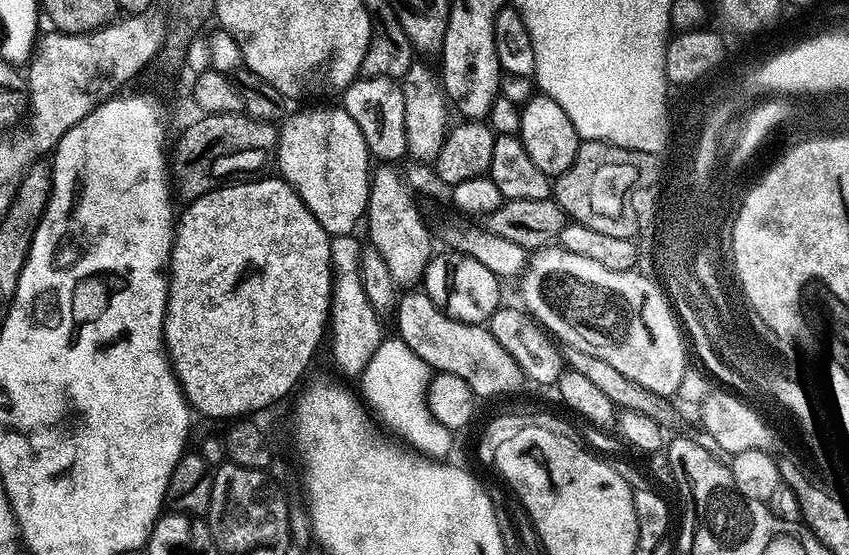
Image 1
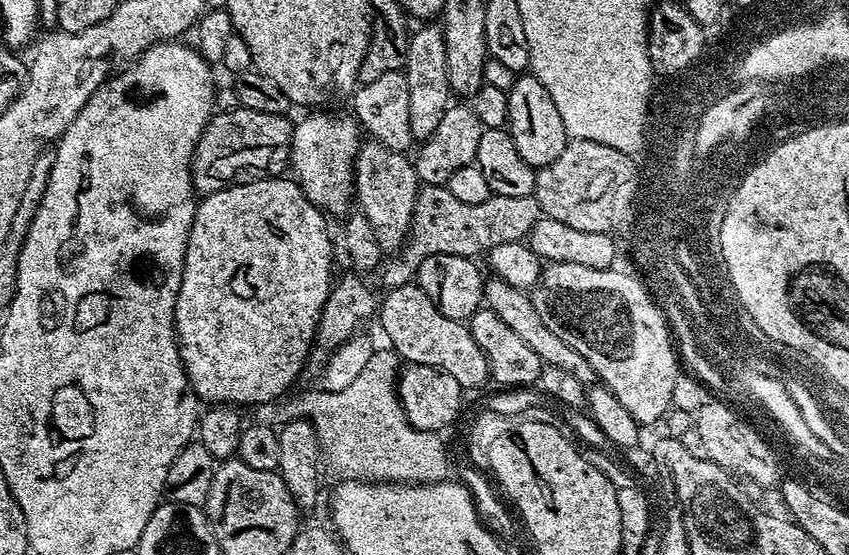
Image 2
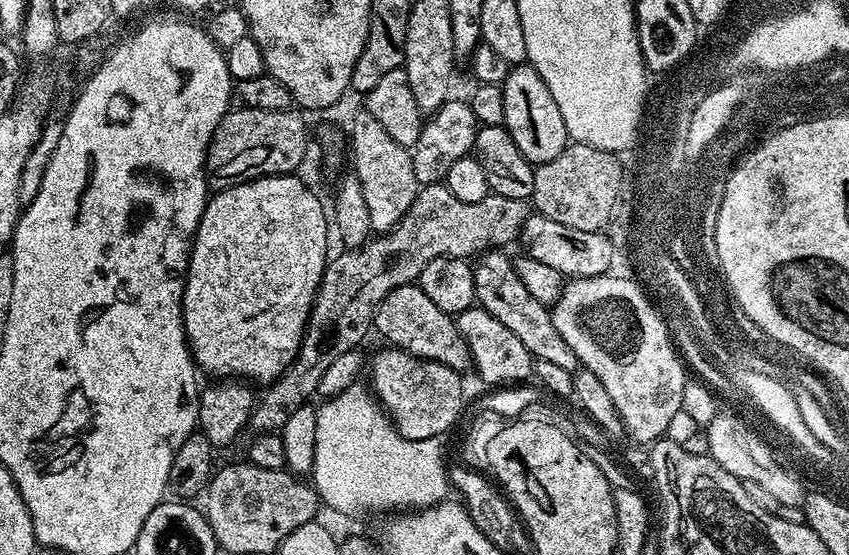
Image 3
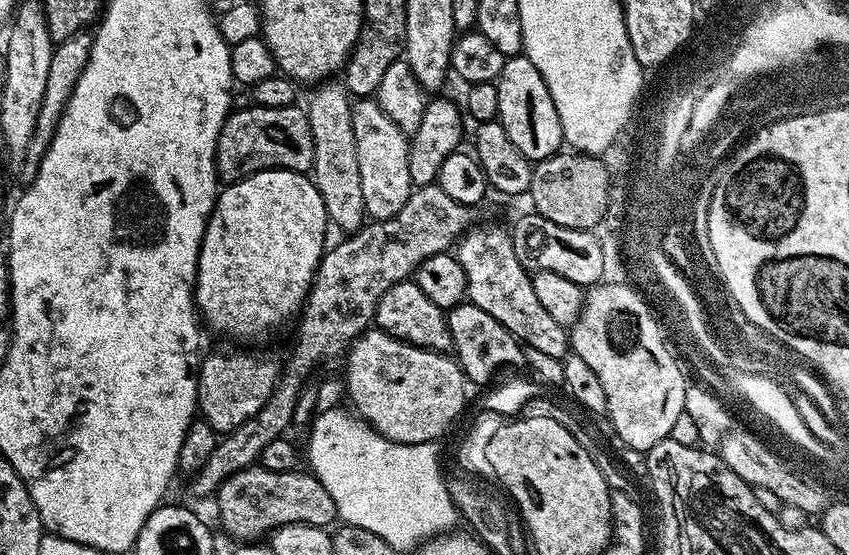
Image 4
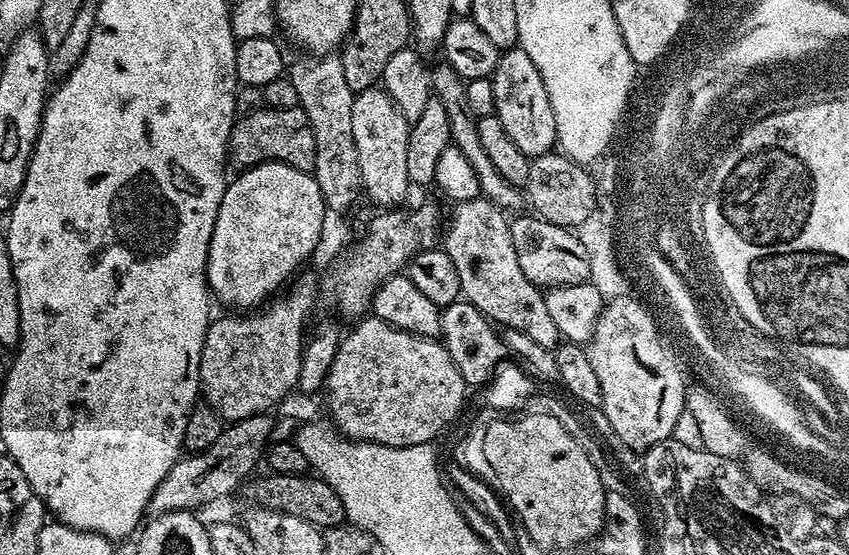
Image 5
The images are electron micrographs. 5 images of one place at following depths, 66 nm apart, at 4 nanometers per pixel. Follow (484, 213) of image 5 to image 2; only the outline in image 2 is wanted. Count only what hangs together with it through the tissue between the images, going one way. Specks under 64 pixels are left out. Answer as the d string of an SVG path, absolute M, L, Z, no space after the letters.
M499 278L489 279L484 285L484 304L494 310L494 314L498 314L498 318L502 318L502 322L506 322L506 326L510 326L510 330L514 330L514 334L518 334L518 338L522 338L522 342L526 342L526 346L534 350L534 354L538 354L541 365L567 370L585 386L597 383L594 366L590 366L590 362L586 362L586 358L582 358L582 354L578 354L574 346L562 342L562 338L558 338L558 334L554 334L554 330L550 330L546 322L542 322L542 314L538 314L531 295L525 289L510 286L510 282Z

